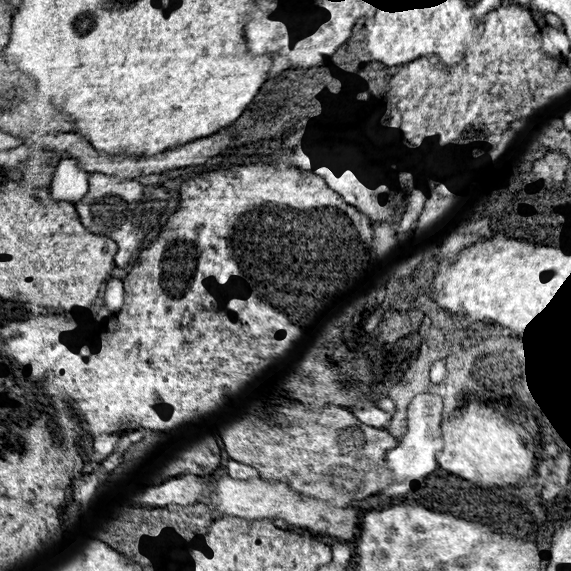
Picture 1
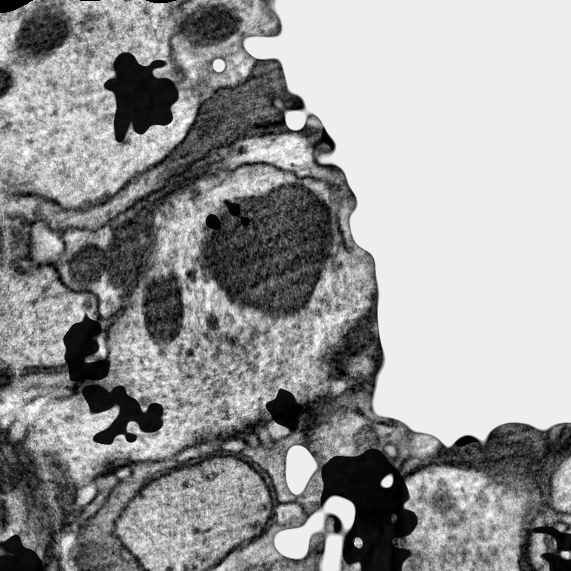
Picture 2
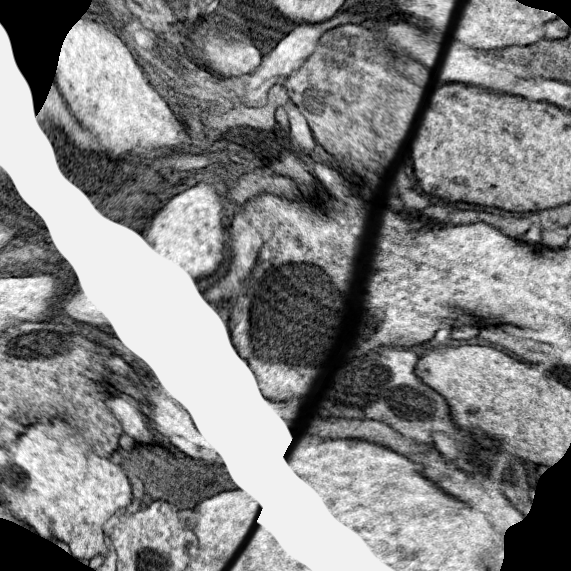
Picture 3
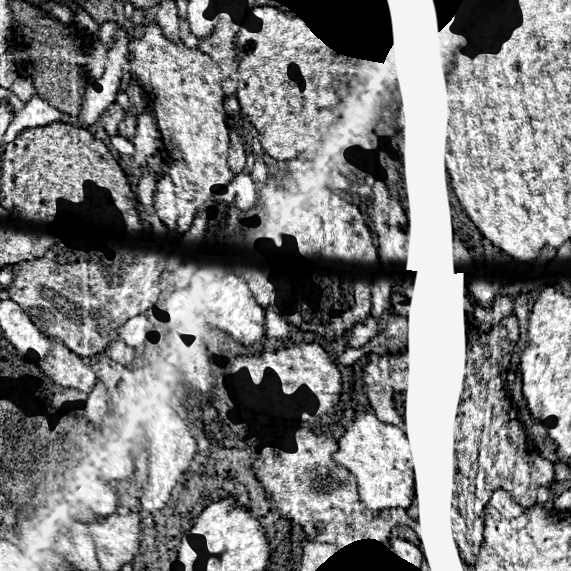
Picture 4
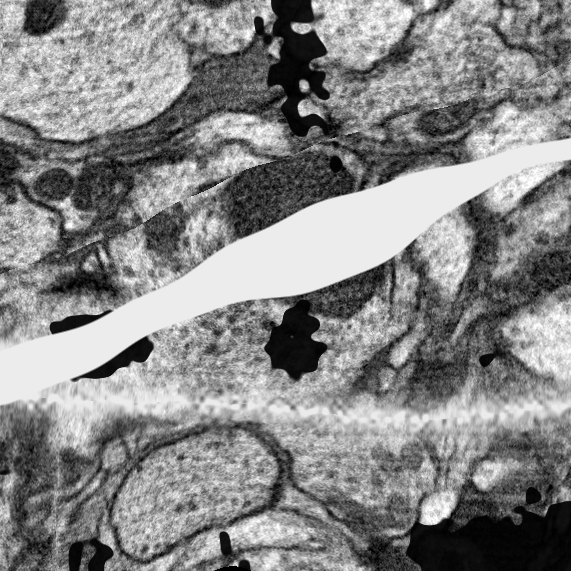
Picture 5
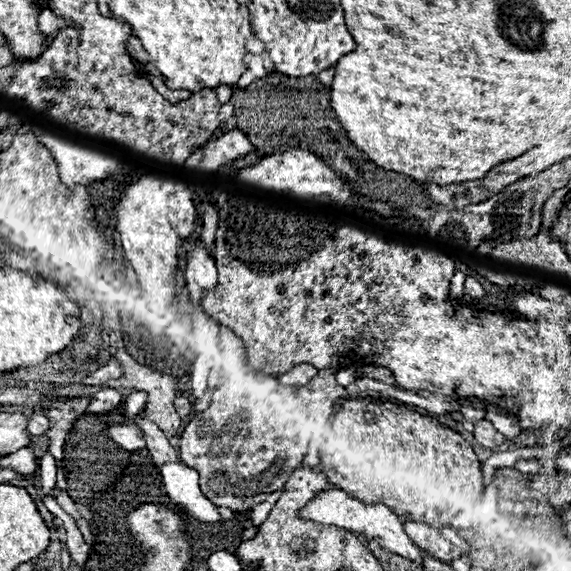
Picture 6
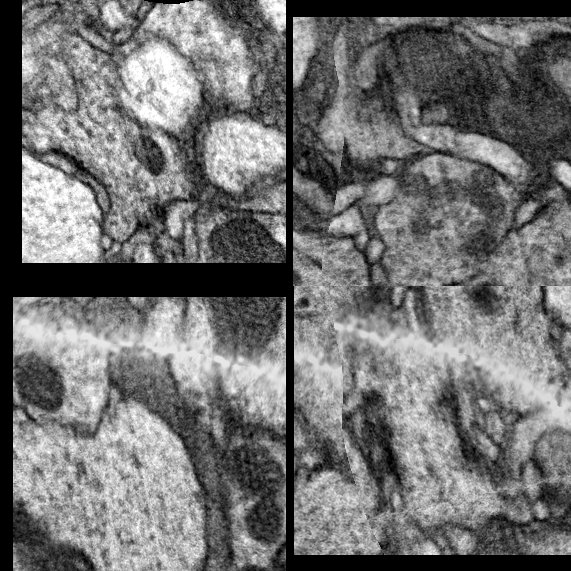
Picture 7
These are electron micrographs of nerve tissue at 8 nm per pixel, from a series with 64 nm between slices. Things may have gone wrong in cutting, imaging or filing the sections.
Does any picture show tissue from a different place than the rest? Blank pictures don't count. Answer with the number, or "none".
none

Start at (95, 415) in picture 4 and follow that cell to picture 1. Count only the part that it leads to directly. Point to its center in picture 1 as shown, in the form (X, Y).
(485, 445)

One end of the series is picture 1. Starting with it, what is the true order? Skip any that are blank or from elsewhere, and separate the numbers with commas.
1, 2, 3, 5, 6, 7, 4

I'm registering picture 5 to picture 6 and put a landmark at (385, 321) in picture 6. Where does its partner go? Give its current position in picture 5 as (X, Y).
(192, 360)

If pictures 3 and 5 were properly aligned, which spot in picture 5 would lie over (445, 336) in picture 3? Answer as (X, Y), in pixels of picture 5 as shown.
(98, 251)

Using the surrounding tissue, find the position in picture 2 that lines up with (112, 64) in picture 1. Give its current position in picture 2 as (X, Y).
(43, 115)

